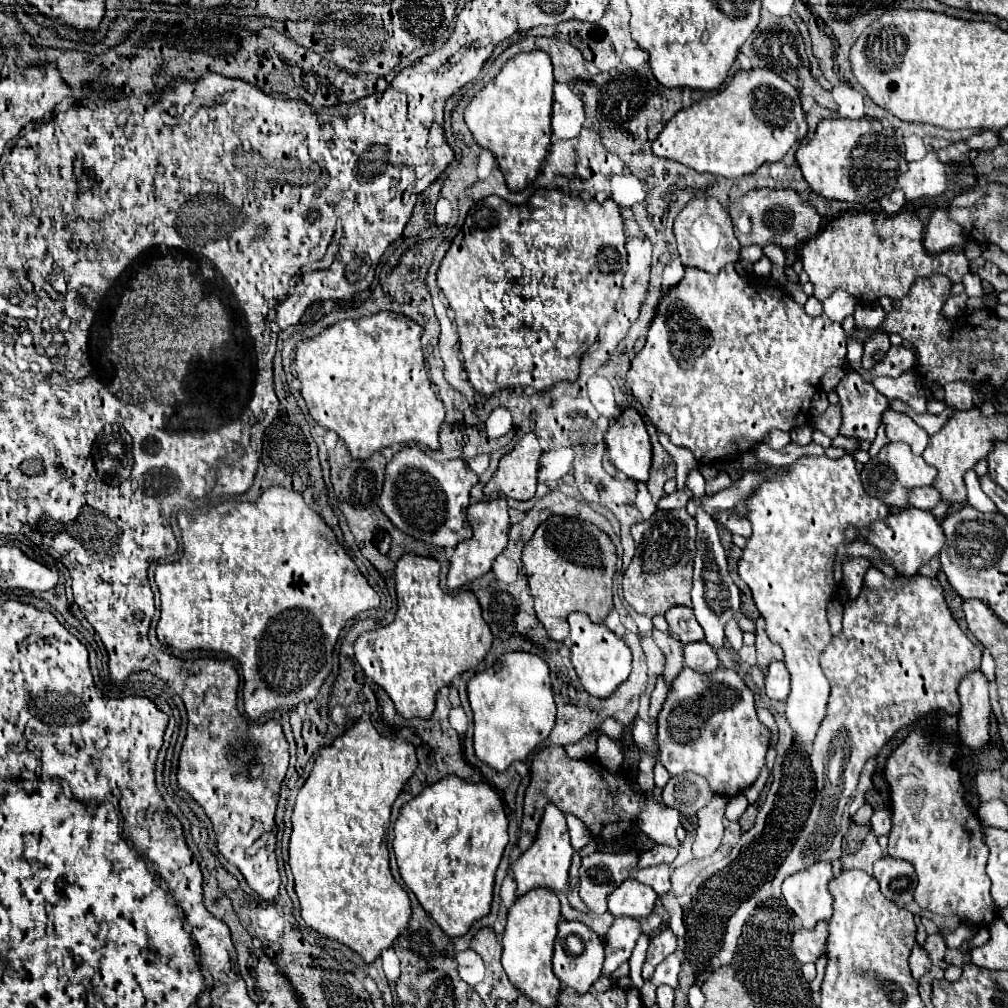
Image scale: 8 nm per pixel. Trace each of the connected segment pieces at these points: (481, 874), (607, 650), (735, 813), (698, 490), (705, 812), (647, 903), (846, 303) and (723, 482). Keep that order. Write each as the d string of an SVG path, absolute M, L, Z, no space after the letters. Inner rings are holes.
M446 777L408 801L394 823L394 855L406 887L416 895L424 911L448 937L462 937L472 923L490 913L494 875L508 843L508 819L496 791L486 783L468 783L460 777Z
M570 613L570 643L572 643L572 665L578 673L584 689L594 697L608 697L622 681L630 675L632 653L624 639L616 637L604 623L592 623L586 613Z
M742 793L736 795L736 797L732 797L730 803L728 803L728 807L726 807L726 819L728 821L738 819L746 811L746 807L748 807L748 803L746 803L746 797Z
M692 469L686 477L686 487L694 493L694 497L702 497L704 495L704 477L700 475L698 469Z
M716 795L704 809L698 811L698 829L694 837L694 857L710 857L722 839L724 833L724 805L726 799Z
M630 877L608 897L608 911L614 917L648 917L654 909L656 897L658 895L652 887L642 885Z
M834 289L826 299L822 299L824 305L824 313L834 319L834 321L842 321L844 317L854 313L856 307L856 299L852 295L848 295L842 289Z
M722 471L722 473L718 473L716 479L712 479L712 481L706 483L706 495L714 495L714 493L726 489L726 485L732 485L732 481L730 481L730 477Z

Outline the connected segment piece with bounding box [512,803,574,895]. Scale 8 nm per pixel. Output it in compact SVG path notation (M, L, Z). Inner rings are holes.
M550 803L544 809L536 841L532 843L532 847L526 853L520 855L520 859L516 863L512 863L512 873L514 873L514 879L518 883L516 893L524 895L524 893L528 893L530 889L536 889L536 887L548 887L552 891L566 889L568 867L570 867L572 855L574 855L574 849L570 845L570 835L568 835L568 825L566 825L564 813L556 805Z

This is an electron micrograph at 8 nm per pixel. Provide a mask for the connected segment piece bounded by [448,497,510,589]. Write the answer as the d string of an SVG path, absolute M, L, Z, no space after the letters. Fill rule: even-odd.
M504 497L486 501L486 503L472 503L468 507L468 523L472 525L474 535L468 541L458 543L458 547L454 549L454 555L450 557L448 589L458 589L458 587L486 575L492 567L492 561L504 551L504 547L508 543L508 529L510 529L508 505L506 505Z

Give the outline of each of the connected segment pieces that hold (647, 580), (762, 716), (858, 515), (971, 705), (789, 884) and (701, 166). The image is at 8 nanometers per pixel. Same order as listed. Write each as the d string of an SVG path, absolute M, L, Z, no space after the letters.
M686 509L656 511L650 519L632 527L636 555L622 575L622 595L626 603L640 615L664 615L670 607L692 607L692 569L696 551L696 519Z
M758 709L758 719L760 723L772 733L770 735L770 741L776 743L776 733L778 733L778 727L776 727L776 721L774 721L774 715L768 711L768 709Z
M810 455L800 457L794 463L790 463L784 473L772 475L768 481L760 485L760 489L746 501L750 503L750 515L752 521L752 537L748 539L748 545L744 549L744 555L738 563L738 575L748 583L754 603L766 621L766 631L774 643L778 643L784 651L784 663L790 673L792 691L786 699L786 721L794 733L794 743L798 745L812 745L814 737L818 733L818 727L822 719L826 717L826 703L828 703L828 691L830 685L826 683L826 677L820 669L818 655L824 651L824 647L830 643L832 633L826 621L826 605L834 597L838 585L842 583L842 553L852 557L866 557L874 551L862 543L862 539L854 537L848 545L844 543L844 529L848 525L854 525L858 535L866 531L868 523L874 519L886 519L888 509L880 499L874 499L866 495L860 475L854 467L854 459L850 455L844 455L840 459L828 459L826 455Z
M980 671L966 675L958 685L960 699L960 741L970 749L982 749L988 743L988 681Z
M818 861L806 871L786 877L782 883L782 895L788 907L806 929L814 929L818 921L830 919L832 895L826 887L830 875L832 865L828 861Z
M750 69L750 71L738 71L730 83L716 95L704 97L696 103L692 103L688 109L680 109L664 127L664 131L656 137L652 143L652 151L658 157L674 159L698 173L712 173L722 177L744 177L764 163L776 163L782 159L790 147L806 137L808 125L804 111L800 107L798 91L780 75L768 69Z

